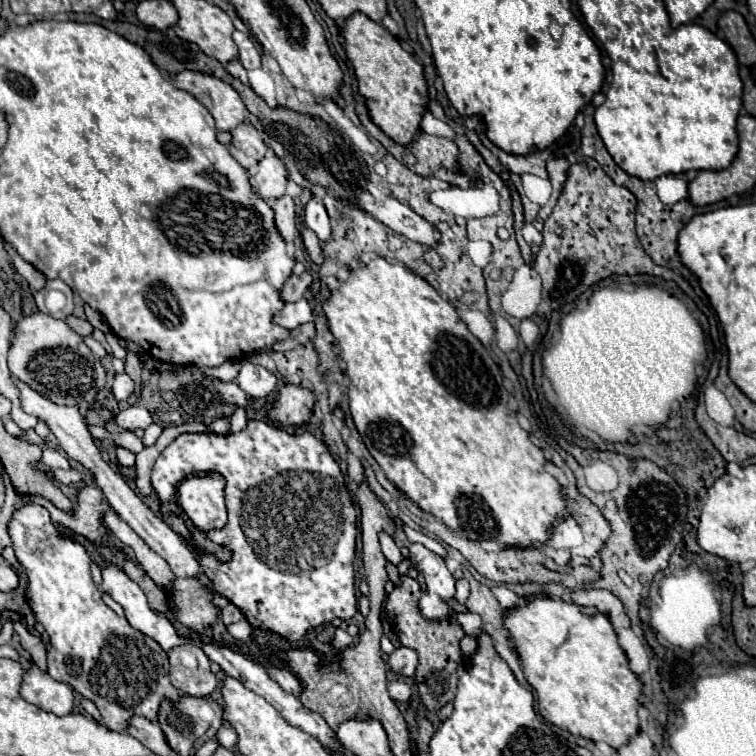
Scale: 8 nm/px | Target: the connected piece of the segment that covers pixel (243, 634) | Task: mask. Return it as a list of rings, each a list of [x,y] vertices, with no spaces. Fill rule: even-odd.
[[[240,620],[236,624],[230,624],[230,626],[226,626],[226,630],[228,630],[228,634],[232,638],[236,638],[240,642],[246,642],[250,638],[250,634],[252,634],[252,626],[250,626],[248,620]]]

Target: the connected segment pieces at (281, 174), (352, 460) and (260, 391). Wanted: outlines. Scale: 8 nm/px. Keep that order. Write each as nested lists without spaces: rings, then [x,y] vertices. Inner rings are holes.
[[[278,156],[264,158],[252,176],[254,190],[264,200],[280,198],[286,192],[286,182],[288,182],[288,172],[286,172],[282,158],[278,158]]]
[[[348,450],[347,466],[349,477],[360,485],[364,481],[364,469],[360,459],[357,458],[350,450]]]
[[[248,360],[240,362],[240,372],[236,376],[236,384],[252,398],[264,398],[274,392],[278,378],[264,366],[252,364]]]

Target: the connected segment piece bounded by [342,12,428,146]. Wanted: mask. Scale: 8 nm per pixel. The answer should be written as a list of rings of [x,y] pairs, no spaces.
[[[352,14],[342,28],[346,38],[346,54],[360,82],[360,92],[366,98],[372,120],[398,144],[410,146],[420,132],[420,120],[428,104],[428,84],[422,66],[406,52],[400,42],[378,22],[366,14]]]

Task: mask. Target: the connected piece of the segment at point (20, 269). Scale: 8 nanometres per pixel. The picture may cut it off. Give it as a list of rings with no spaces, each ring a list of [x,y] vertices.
[[[6,244],[6,250],[8,250],[8,254],[10,254],[10,256],[12,256],[12,260],[14,260],[14,268],[16,268],[16,272],[18,272],[18,274],[22,274],[22,276],[28,280],[30,290],[32,290],[32,292],[40,290],[40,288],[46,284],[46,278],[42,276],[42,272],[38,272],[30,262],[22,260],[10,244]]]

